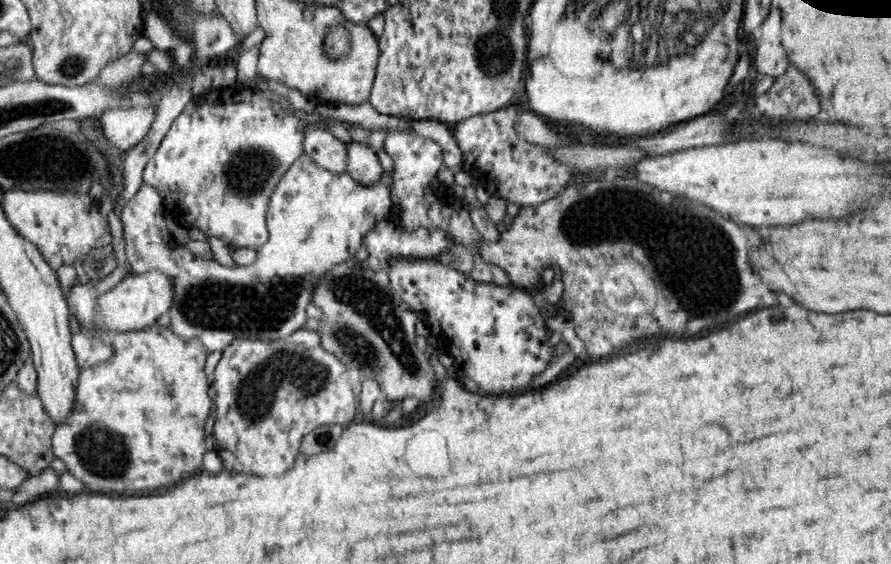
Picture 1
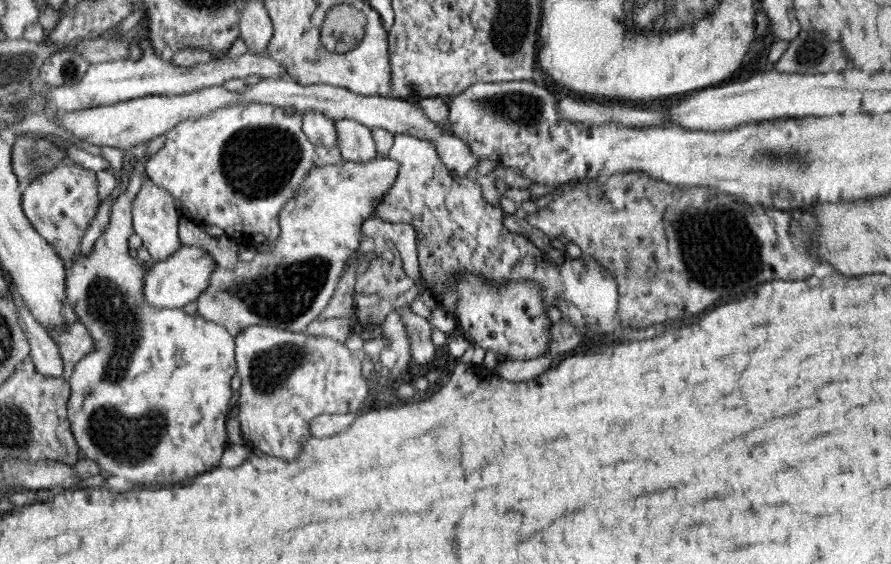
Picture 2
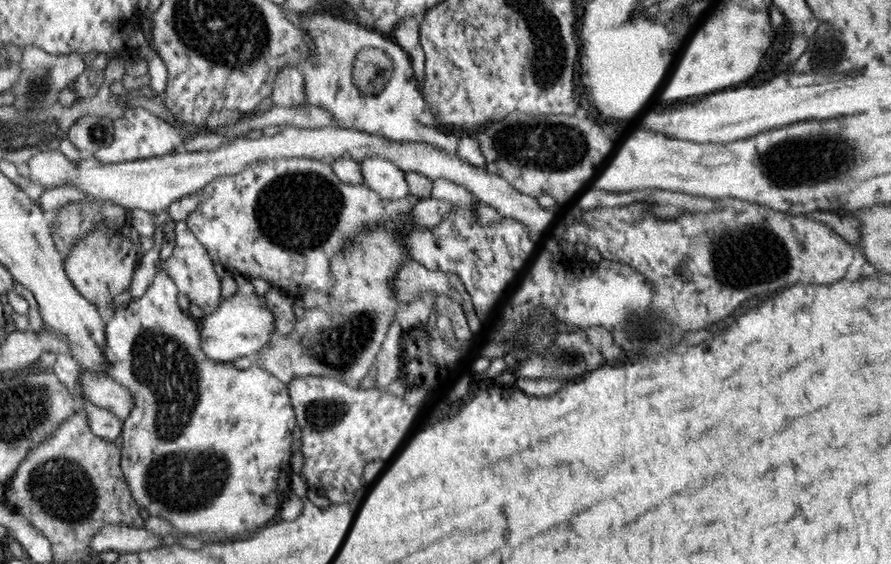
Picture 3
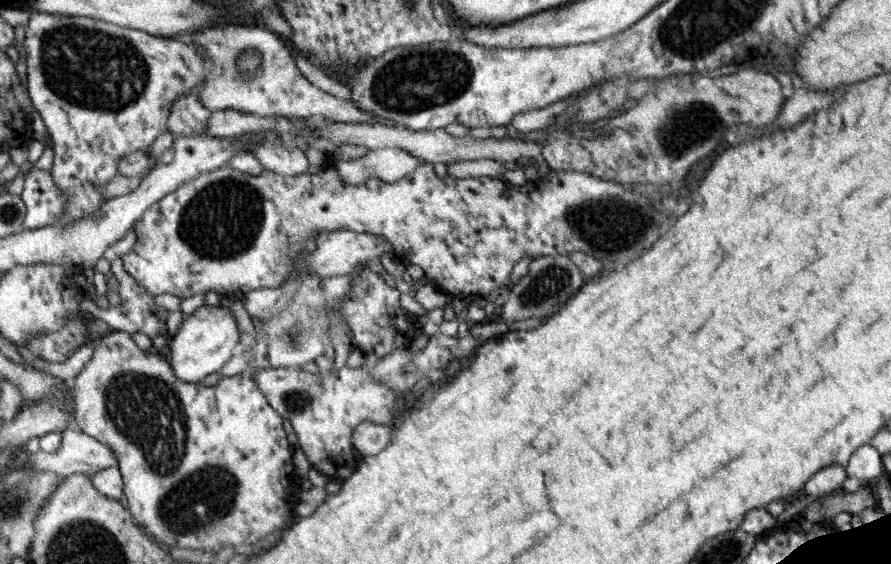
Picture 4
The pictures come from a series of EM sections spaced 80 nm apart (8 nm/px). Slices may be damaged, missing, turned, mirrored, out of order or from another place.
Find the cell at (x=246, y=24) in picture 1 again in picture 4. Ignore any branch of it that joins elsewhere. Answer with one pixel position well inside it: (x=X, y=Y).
(x=189, y=116)

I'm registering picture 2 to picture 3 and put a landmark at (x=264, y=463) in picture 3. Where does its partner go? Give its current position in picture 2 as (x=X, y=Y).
(x=209, y=411)

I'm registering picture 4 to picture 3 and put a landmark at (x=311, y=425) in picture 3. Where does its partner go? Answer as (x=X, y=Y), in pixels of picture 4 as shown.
(x=294, y=417)

